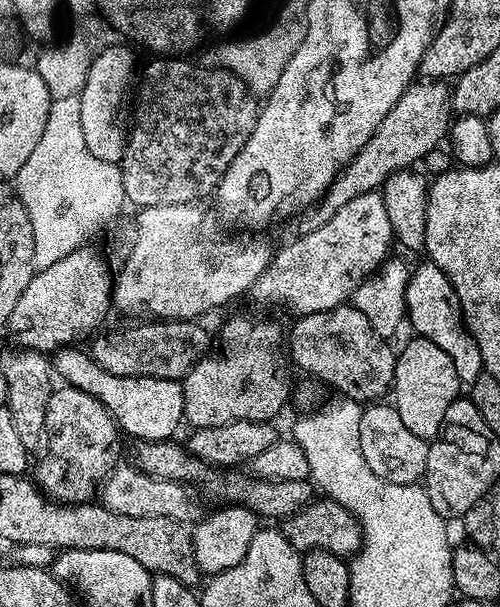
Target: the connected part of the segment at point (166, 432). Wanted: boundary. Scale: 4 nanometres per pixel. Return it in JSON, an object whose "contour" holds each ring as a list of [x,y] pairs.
{"contour":[[[66,347],[57,352],[54,359],[54,369],[57,376],[63,378],[67,385],[75,389],[86,391],[87,394],[98,398],[102,404],[111,411],[117,426],[128,436],[132,435],[135,440],[142,441],[166,441],[171,440],[179,425],[184,421],[184,388],[181,382],[172,380],[154,379],[153,377],[116,376],[98,367],[89,352],[80,351],[78,347]]]}

